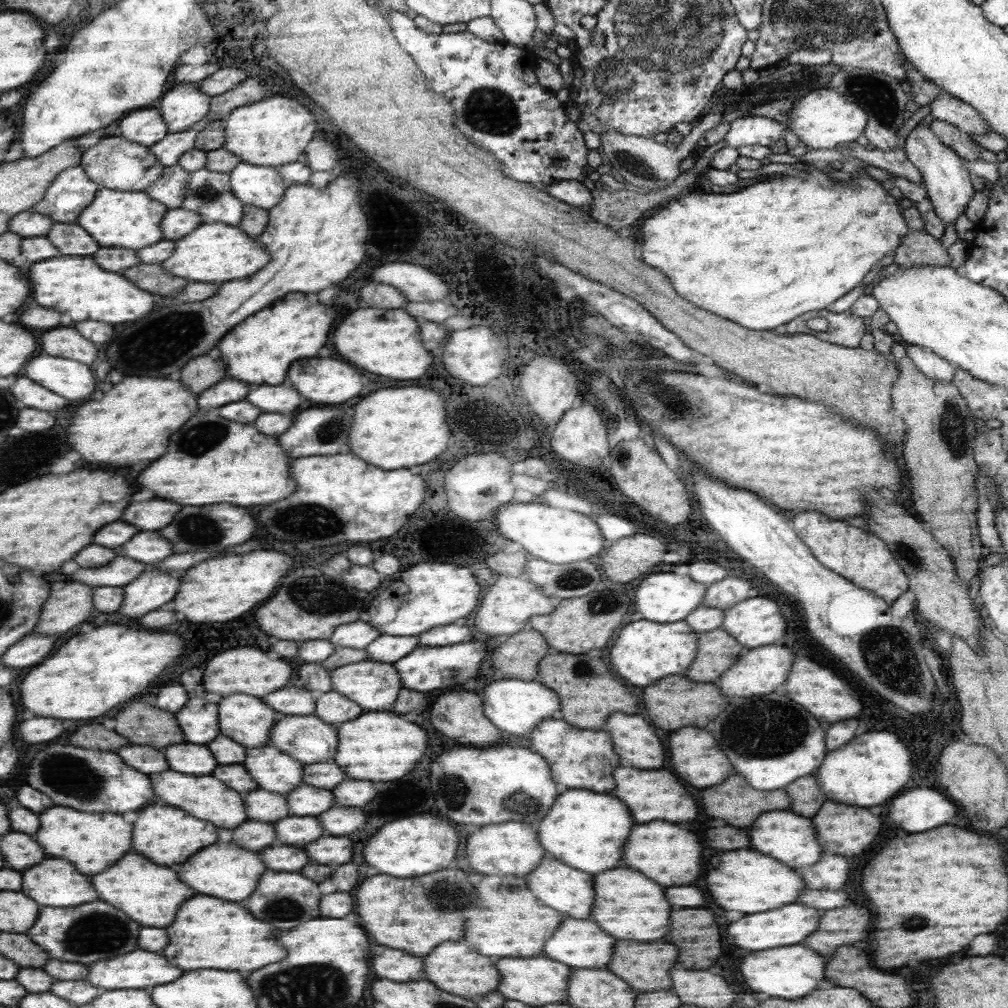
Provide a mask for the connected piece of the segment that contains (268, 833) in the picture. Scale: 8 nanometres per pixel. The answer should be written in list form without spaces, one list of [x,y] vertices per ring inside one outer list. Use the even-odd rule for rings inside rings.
[[[250,819],[250,822],[246,821],[234,829],[232,840],[254,852],[264,850],[276,842],[274,824]]]

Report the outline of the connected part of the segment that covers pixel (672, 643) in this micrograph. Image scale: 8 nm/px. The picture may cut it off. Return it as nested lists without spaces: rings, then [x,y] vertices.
[[[636,620],[626,624],[620,634],[617,634],[616,642],[610,648],[610,664],[630,684],[650,686],[668,674],[684,674],[688,666],[694,663],[698,640],[698,633],[686,621],[657,623]]]

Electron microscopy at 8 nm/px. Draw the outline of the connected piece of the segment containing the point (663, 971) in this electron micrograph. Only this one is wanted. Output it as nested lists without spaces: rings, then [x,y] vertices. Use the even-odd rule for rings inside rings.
[[[618,940],[616,942],[616,956],[612,956],[610,972],[616,976],[624,976],[632,988],[640,992],[654,992],[654,990],[672,989],[671,969],[679,962],[679,948],[666,942],[632,942],[632,940]]]

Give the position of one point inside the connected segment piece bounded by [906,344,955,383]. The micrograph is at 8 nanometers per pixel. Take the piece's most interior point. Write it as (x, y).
(932, 365)

